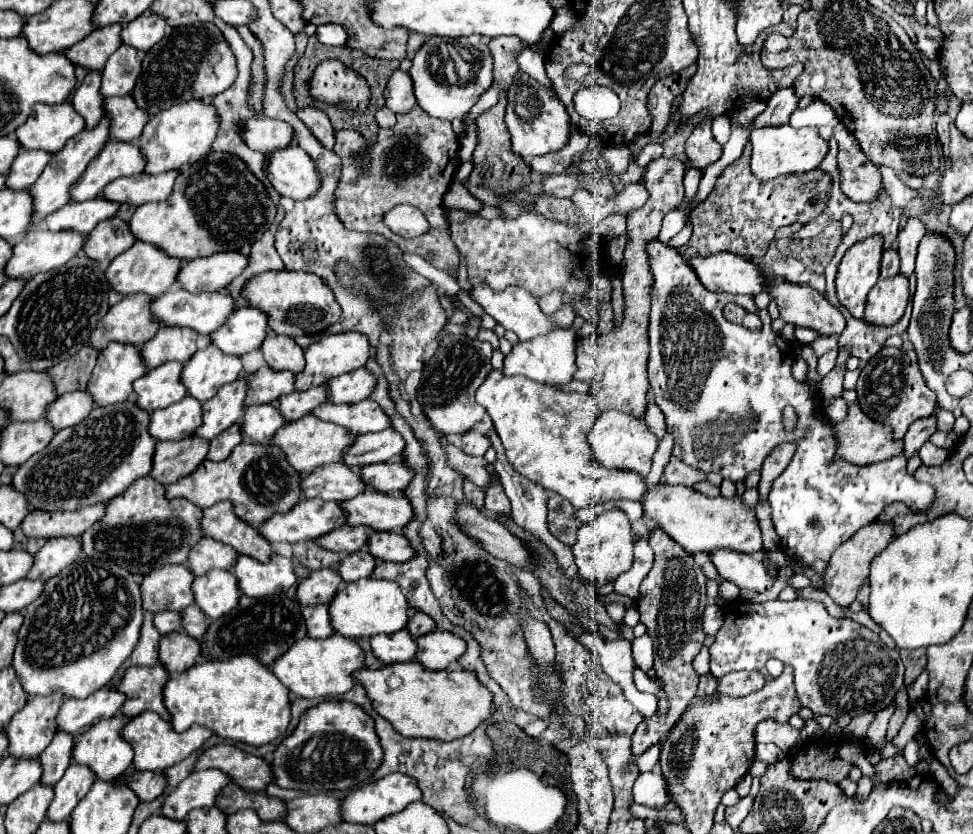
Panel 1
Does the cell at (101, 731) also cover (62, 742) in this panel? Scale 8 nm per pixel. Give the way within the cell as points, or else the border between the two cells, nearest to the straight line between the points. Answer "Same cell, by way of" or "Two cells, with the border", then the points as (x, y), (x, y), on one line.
Two cells, with the border (73, 761), (72, 752), (74, 751), (76, 736)

